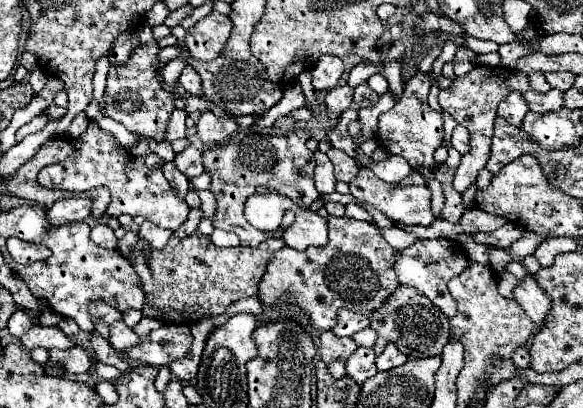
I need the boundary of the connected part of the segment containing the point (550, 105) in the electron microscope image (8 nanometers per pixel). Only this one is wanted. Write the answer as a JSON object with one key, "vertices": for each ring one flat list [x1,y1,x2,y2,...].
{"vertices":[[477,65,473,67,467,75,457,77,449,89,443,89,439,93,439,103,443,107,443,111,447,111,457,123,461,123,463,127,469,129,471,139,469,139,469,153,465,153,461,157,459,167,455,169,455,179,453,179,453,187,463,193,475,179,477,173,485,167,489,151,491,151,491,137,493,137,493,119,497,113,497,105,499,101,503,101,511,91,517,91,525,97,529,111,535,113,549,113,549,111,559,111,563,107,563,93,559,89,549,89,547,93,537,93,531,89,529,79,525,73,515,71,515,69,503,69,503,67,485,67,485,65]]}

